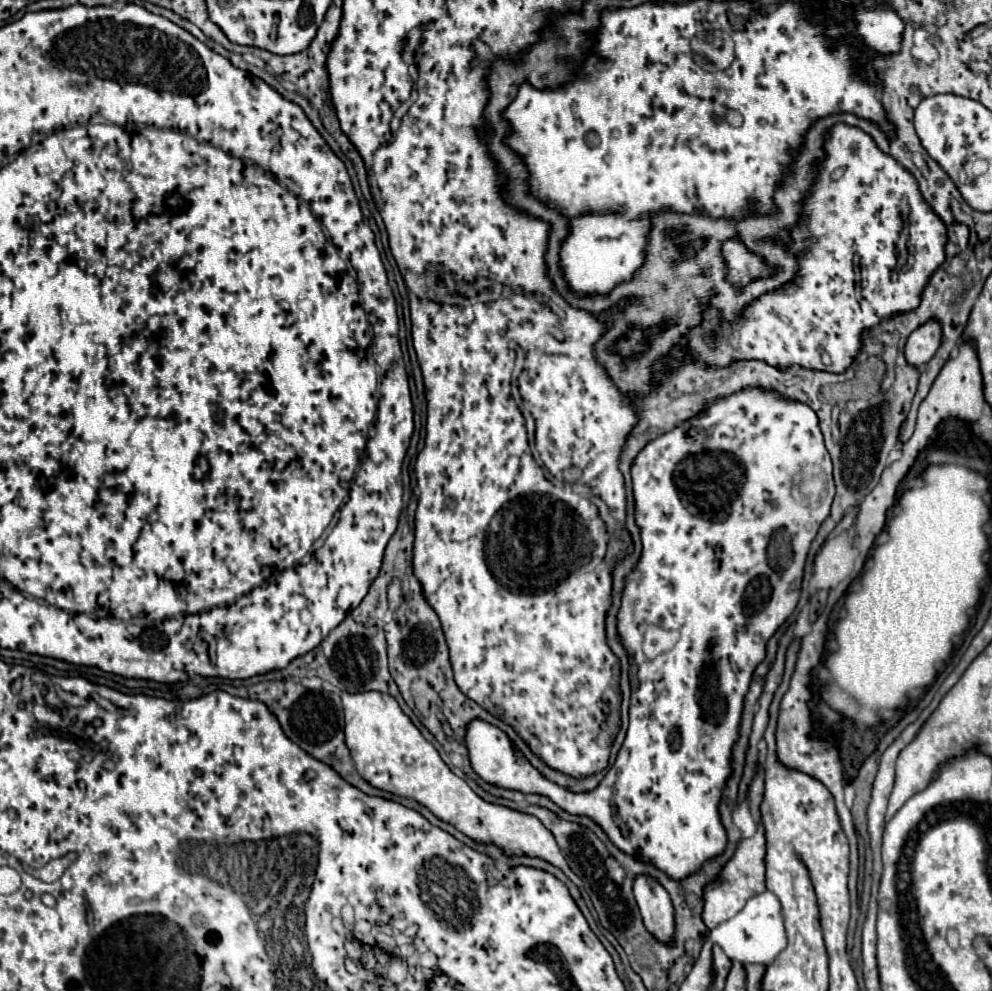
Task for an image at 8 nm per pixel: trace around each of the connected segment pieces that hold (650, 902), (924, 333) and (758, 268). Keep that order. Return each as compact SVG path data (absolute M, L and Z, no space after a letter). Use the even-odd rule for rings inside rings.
M637 876L633 884L633 894L639 904L645 928L663 944L671 944L675 932L675 912L667 890L649 876Z
M931 320L931 322L919 326L909 336L907 346L905 346L905 360L911 366L919 368L935 356L939 344L941 344L941 326L939 326L939 322Z
M729 240L723 244L723 258L729 268L729 280L737 286L747 284L753 278L771 274L771 268L761 258L749 254L737 240Z

